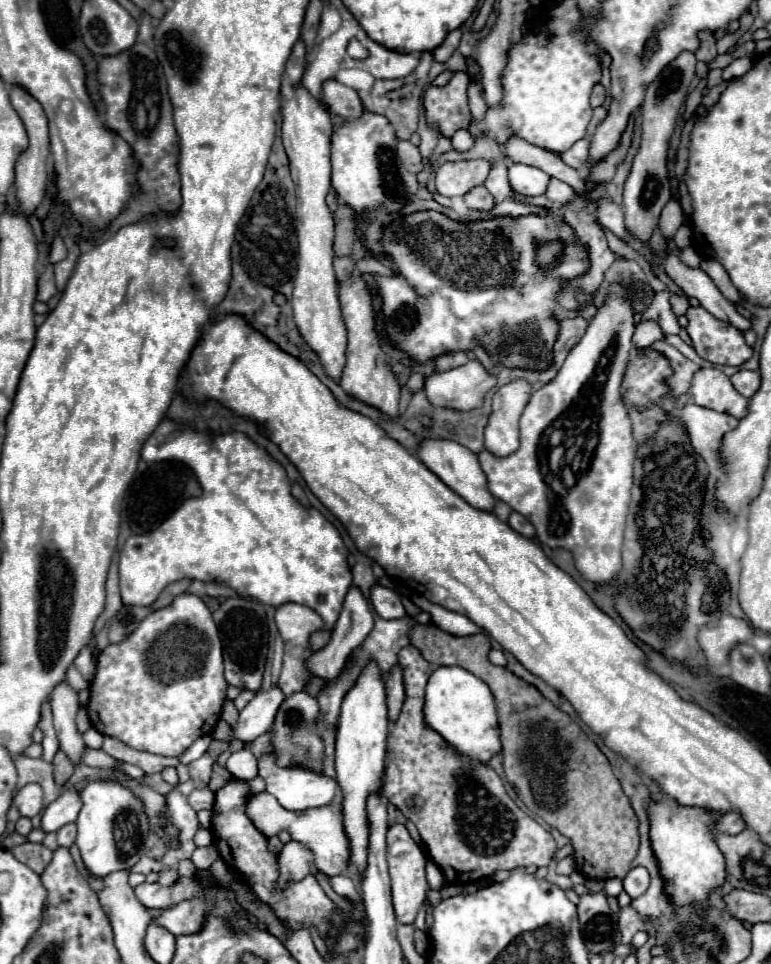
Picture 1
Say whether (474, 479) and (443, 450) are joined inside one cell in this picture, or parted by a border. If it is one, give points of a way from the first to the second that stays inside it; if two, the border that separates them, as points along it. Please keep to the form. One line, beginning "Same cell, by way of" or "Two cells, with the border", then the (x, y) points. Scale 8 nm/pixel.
Same cell, by way of (459, 462)

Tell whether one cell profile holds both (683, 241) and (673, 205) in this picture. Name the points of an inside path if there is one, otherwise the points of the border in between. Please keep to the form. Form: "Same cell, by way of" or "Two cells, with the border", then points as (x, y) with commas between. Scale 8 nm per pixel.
Two cells, with the border (673, 239), (673, 237), (676, 235), (676, 232), (678, 231), (678, 228), (686, 224)

